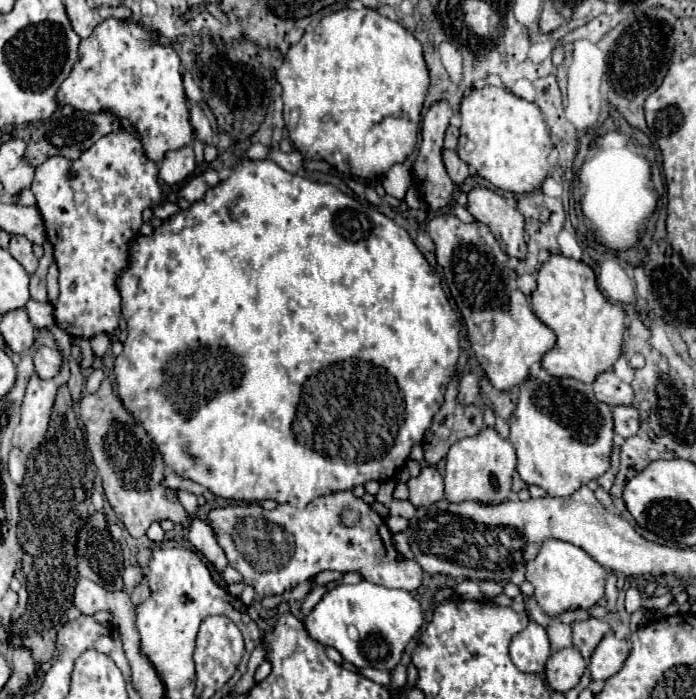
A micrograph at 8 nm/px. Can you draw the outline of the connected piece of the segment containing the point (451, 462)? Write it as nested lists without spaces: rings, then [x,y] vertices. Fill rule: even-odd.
[[[485,428],[479,436],[455,442],[445,460],[445,500],[479,500],[481,504],[507,502],[511,494],[511,476],[515,472],[515,464],[517,458],[513,446],[493,428]]]

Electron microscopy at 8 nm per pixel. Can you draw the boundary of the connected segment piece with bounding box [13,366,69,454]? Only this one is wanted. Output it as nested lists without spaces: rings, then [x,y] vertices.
[[[63,366],[61,374],[51,380],[31,376],[21,404],[21,422],[13,434],[13,446],[17,446],[23,454],[31,454],[45,440],[57,388],[63,386],[67,380],[69,366]]]

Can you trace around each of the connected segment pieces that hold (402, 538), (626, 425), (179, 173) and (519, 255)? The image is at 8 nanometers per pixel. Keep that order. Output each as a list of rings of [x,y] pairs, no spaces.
[[[393,534],[393,540],[395,540],[395,548],[405,556],[405,558],[413,558],[413,552],[409,548],[409,538],[407,534]]]
[[[635,406],[613,408],[613,418],[615,418],[615,434],[623,438],[639,434],[639,412]]]
[[[179,148],[167,152],[159,164],[159,178],[169,186],[181,186],[195,172],[195,154],[193,148]]]
[[[475,188],[469,192],[467,210],[491,230],[507,256],[513,256],[517,260],[527,258],[525,220],[517,208],[511,208],[505,202],[505,198],[487,188]]]

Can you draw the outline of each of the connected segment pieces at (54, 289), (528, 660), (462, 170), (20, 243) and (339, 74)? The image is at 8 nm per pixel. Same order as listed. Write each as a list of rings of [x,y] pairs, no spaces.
[[[55,262],[49,266],[49,274],[47,274],[47,290],[49,290],[49,304],[55,304],[55,300],[57,300],[57,296],[59,296],[57,264],[55,264]]]
[[[529,622],[529,626],[513,638],[509,646],[509,654],[513,664],[525,674],[541,674],[551,658],[551,648],[547,640],[547,632],[543,626]]]
[[[445,150],[445,152],[443,152],[443,162],[445,162],[445,168],[447,168],[449,178],[451,178],[455,184],[463,184],[463,180],[469,176],[469,168],[467,168],[467,164],[457,156],[457,152]]]
[[[11,236],[11,244],[9,244],[9,252],[11,256],[29,272],[29,274],[35,274],[37,266],[39,266],[39,260],[35,258],[33,250],[31,250],[31,242],[23,236]]]
[[[341,8],[325,16],[315,34],[307,32],[299,44],[291,46],[285,54],[277,80],[283,88],[283,116],[289,122],[289,138],[307,160],[325,160],[337,172],[357,176],[363,180],[377,180],[381,174],[413,152],[417,142],[417,128],[421,122],[423,102],[429,90],[429,70],[423,58],[423,48],[417,38],[399,22],[381,16],[377,10]]]

